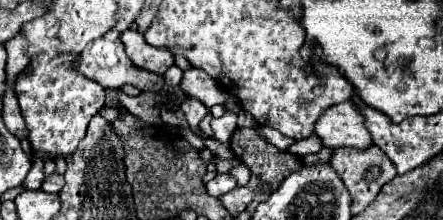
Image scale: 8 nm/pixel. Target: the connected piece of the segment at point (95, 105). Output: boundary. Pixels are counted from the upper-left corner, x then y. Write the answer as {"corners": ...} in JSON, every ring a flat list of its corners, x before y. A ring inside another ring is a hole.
{"corners":[[40,54,40,58,32,58,30,66,18,74,16,78,16,96,20,102,20,110,22,110,22,118,26,122,26,130,28,130,28,142,32,146,32,168,28,170,26,180,22,182,24,190,38,190,44,182,44,158,56,160,56,158,68,158,70,154,74,154,74,150,78,148,78,142,84,138,86,134,86,126,90,122,90,118,104,106,106,94,104,88,82,76,78,72,78,56,80,54,58,54,54,58]]}

